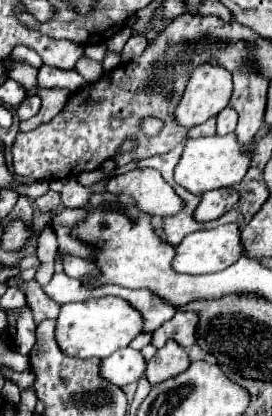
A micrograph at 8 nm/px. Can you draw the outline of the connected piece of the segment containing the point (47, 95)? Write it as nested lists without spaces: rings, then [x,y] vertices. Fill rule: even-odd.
[[[56,88],[56,90],[40,90],[40,98],[42,98],[42,108],[40,112],[30,118],[30,120],[21,121],[19,125],[20,132],[28,132],[28,130],[33,130],[36,126],[40,124],[45,124],[50,122],[62,108],[64,108],[64,102],[68,98],[68,90],[64,88]]]

